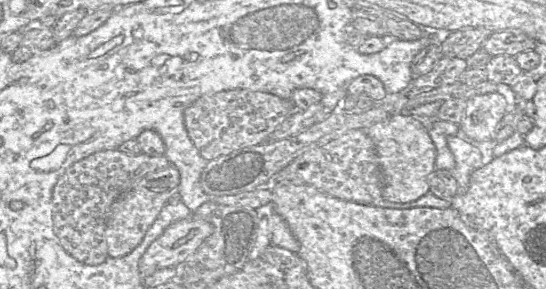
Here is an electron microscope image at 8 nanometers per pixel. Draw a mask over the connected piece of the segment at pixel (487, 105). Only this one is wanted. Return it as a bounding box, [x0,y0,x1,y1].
[459,91,509,142]

